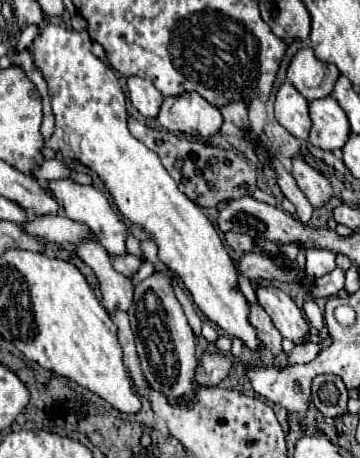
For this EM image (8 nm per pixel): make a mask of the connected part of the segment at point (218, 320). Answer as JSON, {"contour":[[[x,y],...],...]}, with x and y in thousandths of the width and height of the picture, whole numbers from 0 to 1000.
{"contour":[[[147,50],[125,55],[86,94],[97,142],[119,155],[153,251],[153,290],[125,317],[269,373],[331,461],[431,522],[442,570],[508,609],[547,670],[619,723],[708,762],[719,740],[686,701],[686,653],[658,631],[658,592],[619,526],[558,456],[497,417],[431,330],[358,290],[331,177],[314,151],[253,116],[253,98],[242,68],[192,68]]]}

